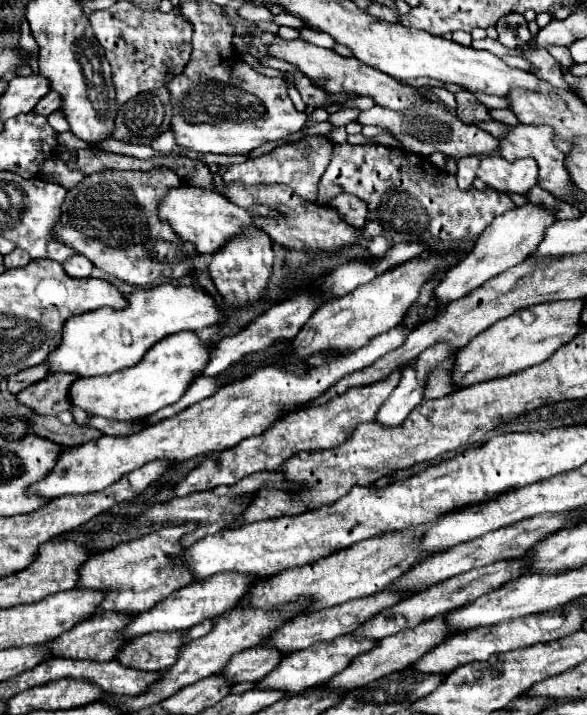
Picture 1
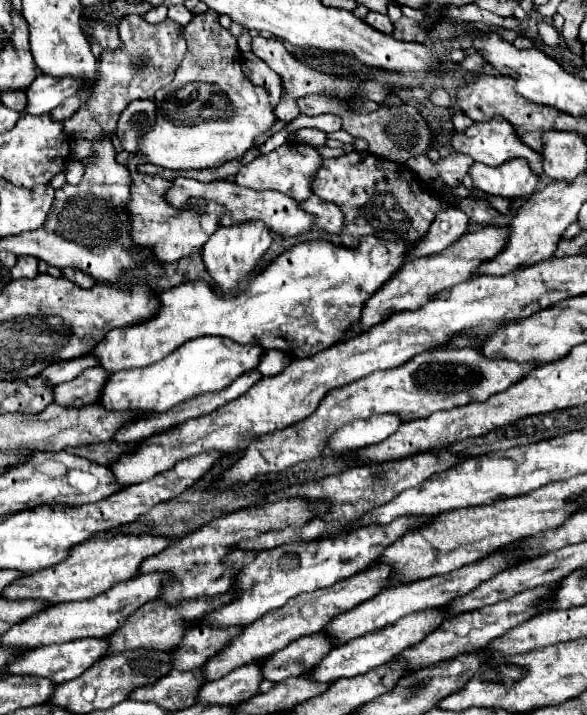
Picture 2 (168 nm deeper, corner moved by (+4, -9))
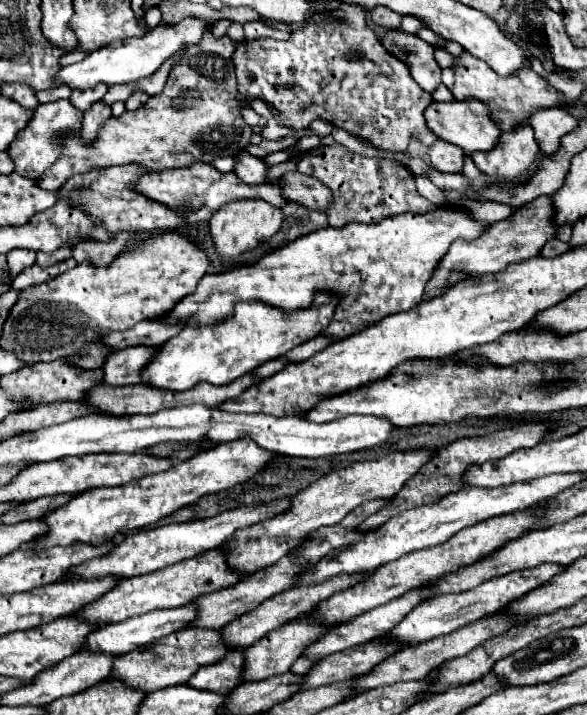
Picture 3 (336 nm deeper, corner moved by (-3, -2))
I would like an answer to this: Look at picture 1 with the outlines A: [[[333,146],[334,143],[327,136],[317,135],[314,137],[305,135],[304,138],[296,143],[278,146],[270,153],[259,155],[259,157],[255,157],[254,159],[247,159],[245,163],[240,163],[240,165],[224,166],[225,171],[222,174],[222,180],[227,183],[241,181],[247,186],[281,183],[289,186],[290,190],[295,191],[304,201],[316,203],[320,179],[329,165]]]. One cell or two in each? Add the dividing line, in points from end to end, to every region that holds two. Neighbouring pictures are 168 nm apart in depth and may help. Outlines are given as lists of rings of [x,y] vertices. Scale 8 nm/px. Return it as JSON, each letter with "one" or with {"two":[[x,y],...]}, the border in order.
{"A":"one"}

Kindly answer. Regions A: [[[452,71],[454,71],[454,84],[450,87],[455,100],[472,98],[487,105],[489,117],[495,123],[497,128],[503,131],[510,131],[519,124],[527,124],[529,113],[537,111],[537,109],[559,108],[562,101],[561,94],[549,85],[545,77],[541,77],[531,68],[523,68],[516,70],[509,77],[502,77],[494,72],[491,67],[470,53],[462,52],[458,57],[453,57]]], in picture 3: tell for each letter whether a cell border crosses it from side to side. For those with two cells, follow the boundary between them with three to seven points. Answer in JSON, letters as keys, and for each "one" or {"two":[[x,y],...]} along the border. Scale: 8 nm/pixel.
{"A":"one"}

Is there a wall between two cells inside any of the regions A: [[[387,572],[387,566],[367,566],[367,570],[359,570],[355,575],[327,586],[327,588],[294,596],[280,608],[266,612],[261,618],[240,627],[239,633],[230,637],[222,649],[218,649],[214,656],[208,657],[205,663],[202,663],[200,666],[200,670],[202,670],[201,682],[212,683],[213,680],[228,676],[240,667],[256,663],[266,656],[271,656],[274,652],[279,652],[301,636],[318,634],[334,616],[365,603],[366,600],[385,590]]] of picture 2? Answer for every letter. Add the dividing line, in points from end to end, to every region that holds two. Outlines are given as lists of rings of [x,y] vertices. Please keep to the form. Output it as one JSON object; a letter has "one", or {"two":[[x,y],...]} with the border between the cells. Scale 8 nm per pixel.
{"A":"one"}

